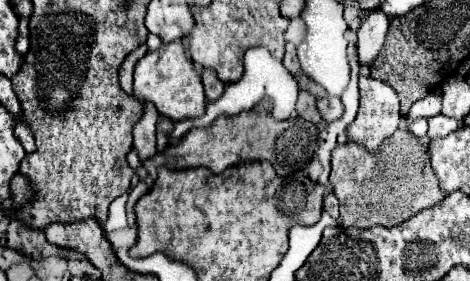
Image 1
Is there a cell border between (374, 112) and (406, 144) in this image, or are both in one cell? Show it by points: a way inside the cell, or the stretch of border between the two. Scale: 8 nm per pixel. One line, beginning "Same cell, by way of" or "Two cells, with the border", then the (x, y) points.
Two cells, with the border (349, 141), (361, 144), (368, 152), (374, 153), (377, 152), (379, 143), (382, 143), (386, 138), (390, 138), (403, 125)

